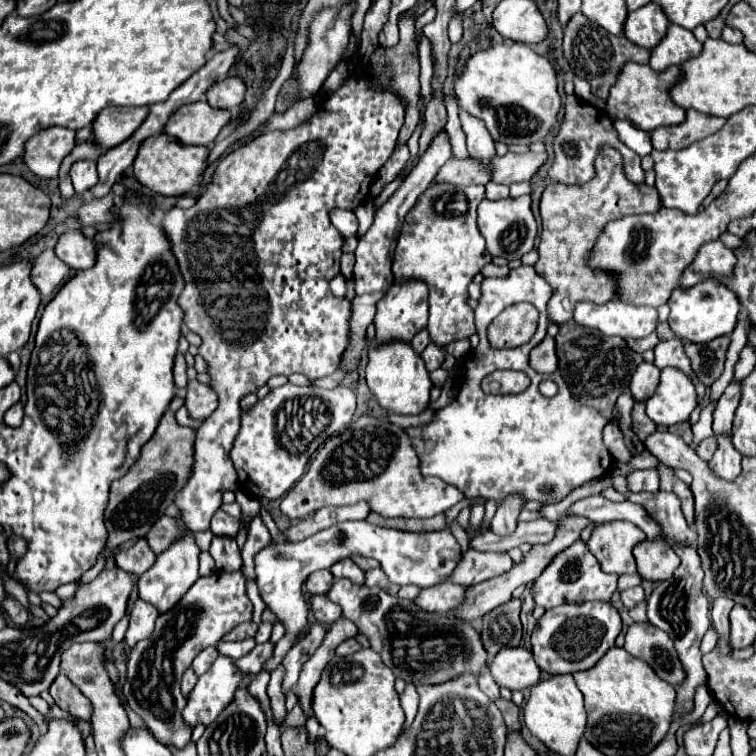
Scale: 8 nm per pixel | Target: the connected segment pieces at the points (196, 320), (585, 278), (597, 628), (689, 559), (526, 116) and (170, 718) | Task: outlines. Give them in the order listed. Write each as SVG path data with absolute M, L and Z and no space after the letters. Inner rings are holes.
M353 74L349 80L345 80L345 84L337 92L333 92L327 100L323 100L323 104L319 106L317 114L307 124L303 124L303 126L299 126L295 130L287 130L287 132L283 132L283 130L265 132L265 134L253 138L251 142L247 142L245 146L233 150L231 154L227 154L219 162L219 166L217 166L211 182L207 184L205 192L197 198L195 206L187 208L187 210L179 210L175 206L175 208L171 208L163 216L161 226L163 226L163 232L165 232L167 240L169 240L169 244L171 244L171 252L177 258L177 264L179 264L179 270L181 270L181 278L185 282L185 288L183 288L177 304L185 312L185 318L183 318L185 326L191 332L197 332L203 338L203 344L199 346L199 354L209 362L211 386L215 388L215 392L219 396L219 408L197 430L195 468L193 468L191 480L185 484L185 488L179 492L179 496L175 496L175 504L183 512L183 520L189 526L191 532L205 532L205 530L209 530L209 522L211 522L213 514L223 504L221 502L223 492L225 490L237 490L237 472L235 472L235 468L231 464L229 450L231 450L231 444L233 444L233 440L235 440L235 436L239 432L239 416L241 416L239 400L245 394L255 392L259 386L263 386L275 374L289 376L293 372L299 372L299 374L305 374L311 380L317 380L317 378L323 378L323 376L333 374L337 370L339 356L347 348L347 340L349 340L349 334L351 334L349 320L351 320L353 308L351 308L349 300L339 300L329 290L331 278L335 278L339 274L339 258L341 258L341 246L343 246L343 236L331 226L329 212L335 208L354 211L363 202L363 198L369 192L373 176L387 162L387 156L391 156L391 152L393 152L393 148L397 144L397 136L399 136L401 126L403 126L403 116L405 116L405 112L403 112L403 108L399 108L399 100L395 100L395 96L383 96L383 92L371 92L371 88L367 88L367 78L361 76L361 74ZM205 270L215 270L221 276L221 282L205 282Z
M603 148L599 162L597 162L597 176L595 180L591 180L591 184L583 184L583 188L571 188L565 184L549 184L541 196L541 220L543 220L543 232L541 232L541 242L539 242L539 260L533 266L535 272L539 272L539 276L543 276L549 286L553 288L553 294L549 298L549 320L557 326L569 322L573 318L573 310L577 302L609 302L615 298L615 278L607 272L595 272L591 268L585 266L585 254L593 248L599 232L603 232L603 226L609 220L615 218L623 218L627 214L645 214L645 212L655 212L661 206L659 194L655 192L655 188L649 188L647 184L643 186L635 186L631 184L625 174L623 174L623 166L621 166L621 156L619 152L615 152L613 148Z
M583 602L563 604L547 610L533 628L531 650L541 670L549 674L573 674L577 670L593 668L599 658L615 644L621 632L619 612L609 602Z
M695 546L691 548L675 548L677 556L681 558L681 566L675 570L675 574L661 582L653 594L647 598L647 618L653 626L657 626L659 630L667 632L669 638L675 642L675 648L679 652L681 664L687 672L687 680L677 688L677 708L679 712L689 712L693 708L693 694L695 688L703 682L707 682L707 674L703 670L701 664L701 652L699 652L699 644L703 634L709 630L711 620L709 620L709 600L703 594L703 570L701 570L701 560L699 554L695 552Z
M505 42L471 56L467 68L455 82L455 94L459 106L471 116L481 118L493 140L507 146L531 146L533 142L543 142L559 122L561 96L557 92L555 68L527 44Z
M213 572L211 576L199 578L189 588L189 592L183 596L183 600L179 600L179 604L175 608L171 608L171 612L165 612L163 616L159 616L153 634L147 640L141 640L131 650L131 658L127 662L127 676L123 682L123 694L127 698L127 704L131 706L131 710L143 718L145 726L151 730L151 734L161 744L183 750L191 742L191 726L183 720L183 714L181 714L187 704L187 700L181 696L181 690L179 690L181 676L191 666L197 652L201 652L207 646L217 644L221 640L221 636L227 634L235 624L249 622L251 612L253 612L253 606L245 594L243 574L241 572Z

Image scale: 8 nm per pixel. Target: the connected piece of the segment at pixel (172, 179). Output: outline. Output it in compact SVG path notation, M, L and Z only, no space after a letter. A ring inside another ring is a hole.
M167 134L149 136L141 142L139 152L133 162L133 176L139 184L149 188L155 194L163 196L181 196L195 192L201 184L201 174L205 170L205 158L209 150L205 146L183 146Z

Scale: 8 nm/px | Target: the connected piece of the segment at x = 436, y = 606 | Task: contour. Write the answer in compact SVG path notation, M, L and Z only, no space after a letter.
M455 582L441 584L439 588L427 588L427 590L421 590L421 594L415 598L415 604L423 610L445 614L463 604L467 588L469 586L455 584Z

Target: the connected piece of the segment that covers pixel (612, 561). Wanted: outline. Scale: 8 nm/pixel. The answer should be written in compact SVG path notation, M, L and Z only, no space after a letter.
M631 522L601 524L593 530L587 548L599 560L603 572L611 574L635 574L637 564L631 554L637 542L645 540L643 532Z

